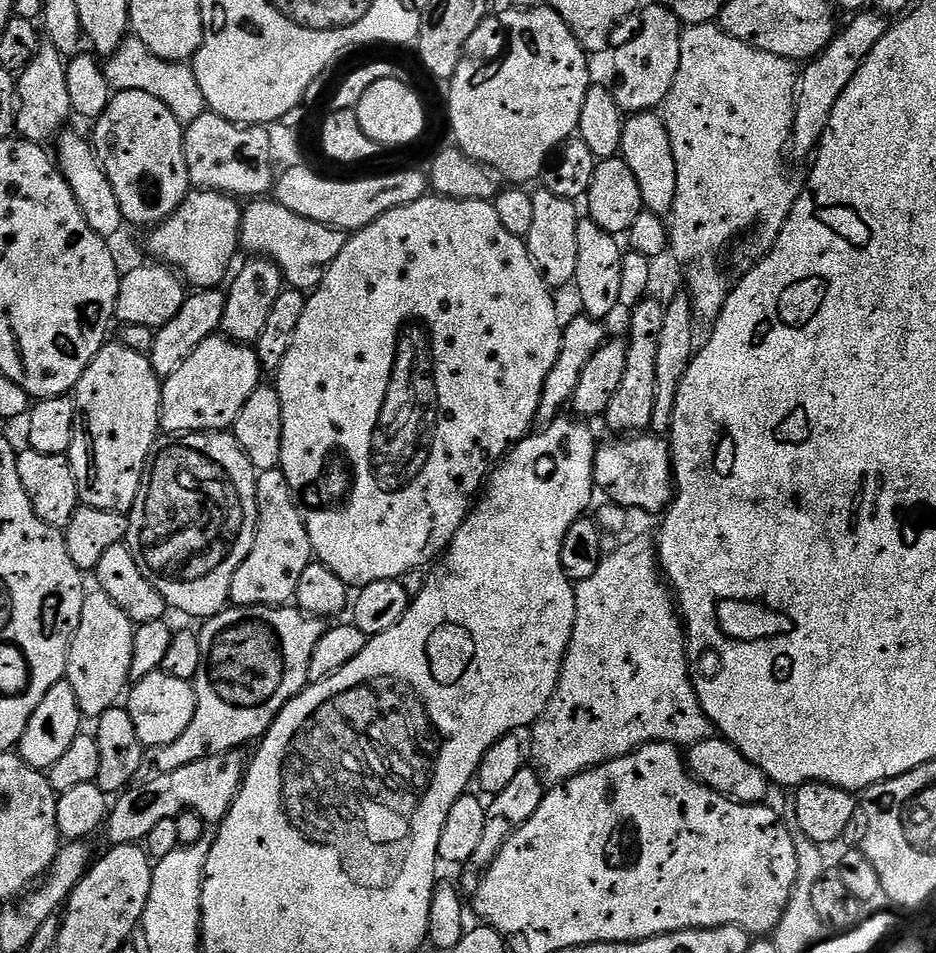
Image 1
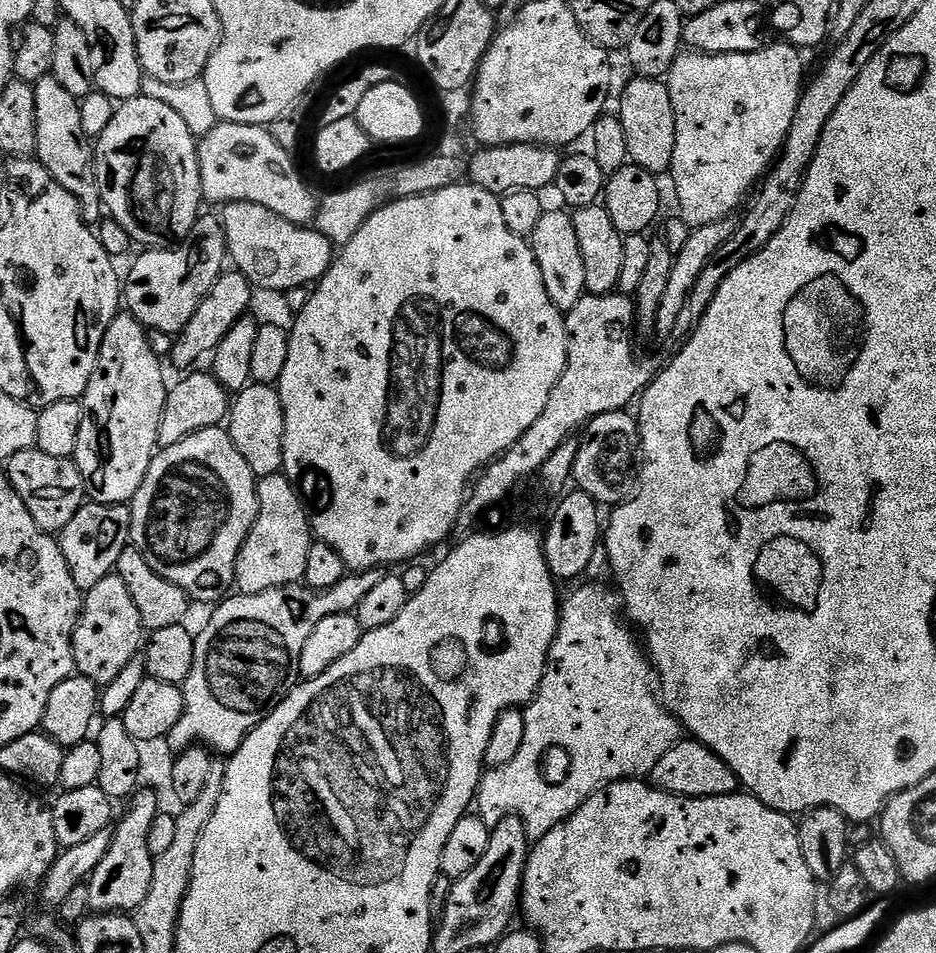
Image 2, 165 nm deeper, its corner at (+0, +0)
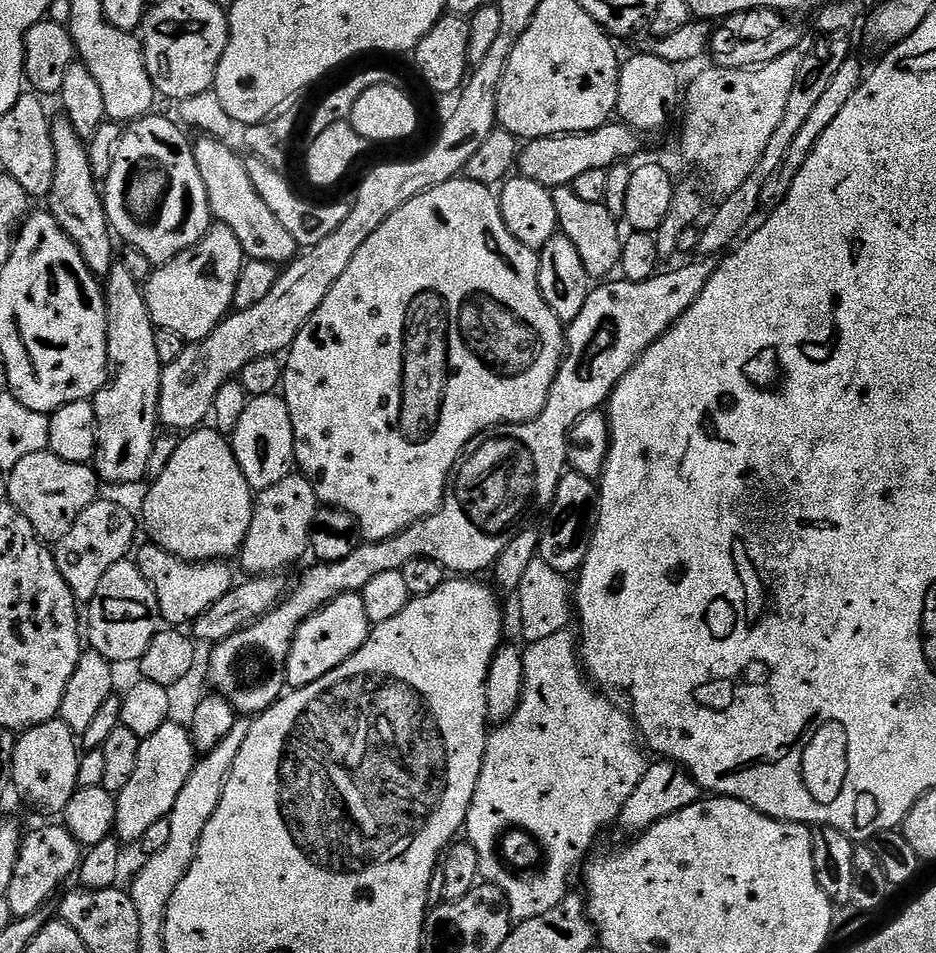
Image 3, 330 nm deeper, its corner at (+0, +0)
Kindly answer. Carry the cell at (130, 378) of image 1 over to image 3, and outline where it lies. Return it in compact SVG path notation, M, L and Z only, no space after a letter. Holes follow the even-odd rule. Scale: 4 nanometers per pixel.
M122 262L112 265L103 281L104 301L108 307L108 363L110 375L107 384L96 393L92 400L96 415L96 455L94 467L96 475L108 484L132 484L135 480L143 481L146 477L146 462L156 447L158 439L158 402L160 401L160 374L162 365L158 358L156 333L152 323L141 281L128 273Z

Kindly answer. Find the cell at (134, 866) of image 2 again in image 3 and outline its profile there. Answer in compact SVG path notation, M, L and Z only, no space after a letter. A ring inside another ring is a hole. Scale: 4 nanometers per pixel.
M166 723L154 734L143 737L138 750L138 766L130 777L130 782L116 796L115 835L125 845L135 845L146 834L154 822L165 819L174 810L174 802L182 791L182 786L194 770L198 753L192 745L187 727Z

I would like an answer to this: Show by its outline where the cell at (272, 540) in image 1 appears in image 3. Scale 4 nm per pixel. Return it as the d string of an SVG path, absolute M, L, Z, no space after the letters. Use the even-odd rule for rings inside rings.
M299 474L282 478L282 482L259 493L252 505L250 530L238 553L241 566L256 578L290 567L300 555L308 552L308 535L317 510L314 486L310 486L308 479Z

